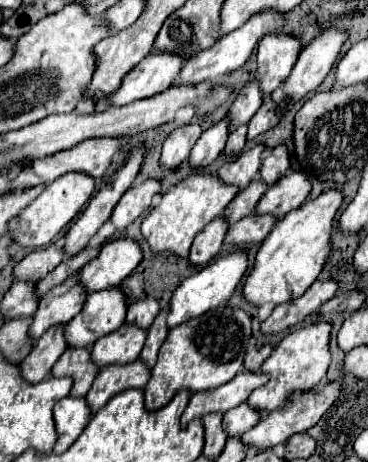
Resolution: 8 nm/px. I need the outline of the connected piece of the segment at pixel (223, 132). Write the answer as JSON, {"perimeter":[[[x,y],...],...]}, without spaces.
{"perimeter":[[[224,117],[220,123],[212,125],[210,129],[206,129],[200,139],[196,141],[190,157],[188,157],[188,163],[194,171],[200,171],[204,167],[208,167],[220,153],[222,153],[222,147],[226,145],[226,139],[228,139],[228,119]]]}

